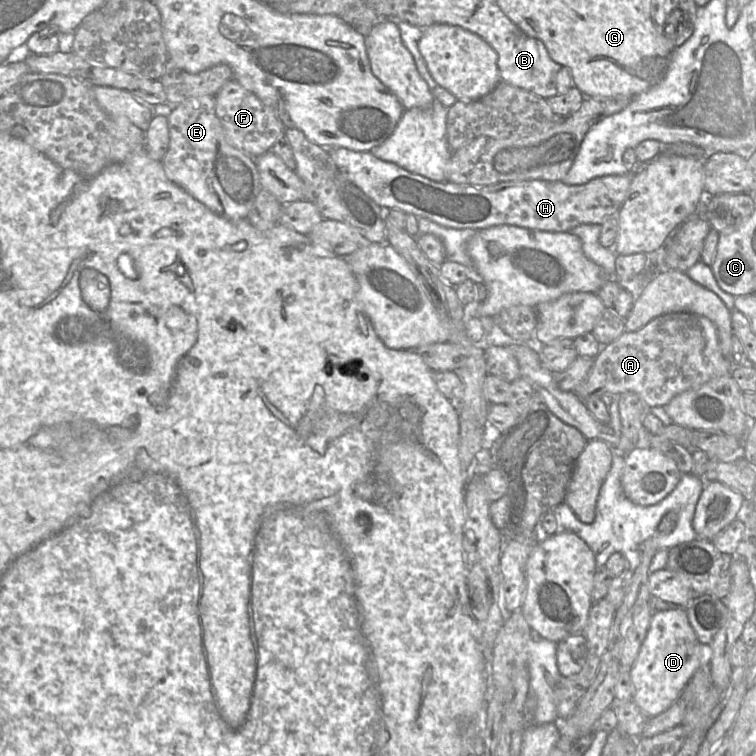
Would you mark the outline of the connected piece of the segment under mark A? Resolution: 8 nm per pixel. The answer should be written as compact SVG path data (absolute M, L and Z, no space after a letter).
M687 312L658 316L636 331L625 331L612 343L603 346L594 358L593 366L584 381L574 388L582 400L604 393L621 394L626 391L638 394L648 406L664 406L674 396L698 387L715 378L731 375L732 363L723 356L717 328L707 317Z

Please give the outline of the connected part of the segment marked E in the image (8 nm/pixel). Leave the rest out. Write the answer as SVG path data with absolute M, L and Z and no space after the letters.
M215 96L188 99L174 106L167 118L170 142L168 151L162 160L166 176L212 212L232 220L248 218L256 197L262 189L256 159L235 148L227 141L222 124L216 115Z

